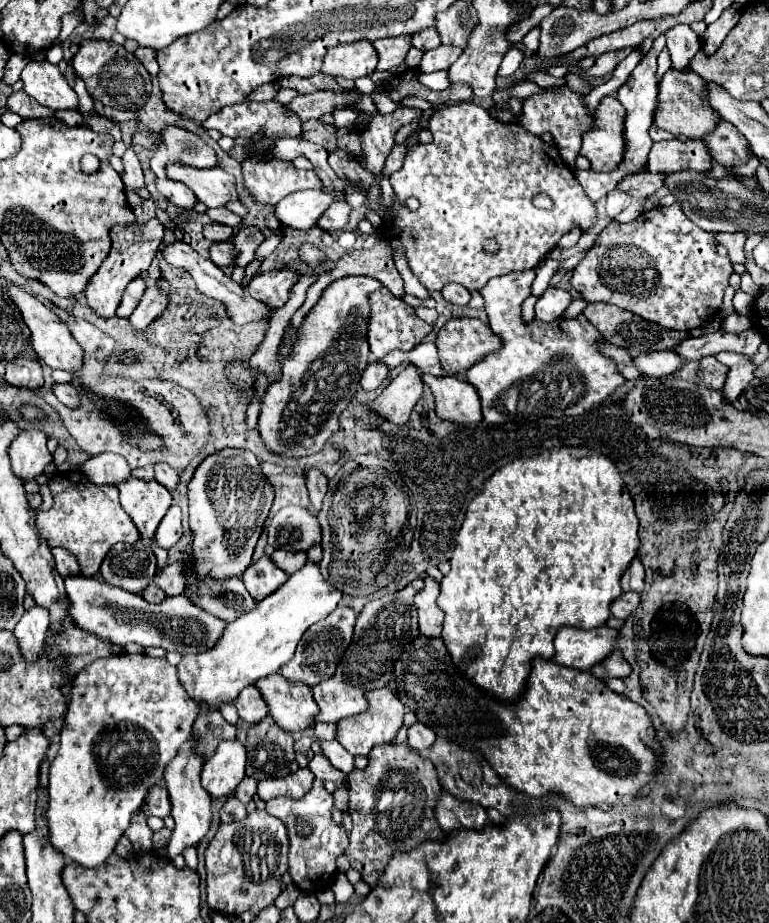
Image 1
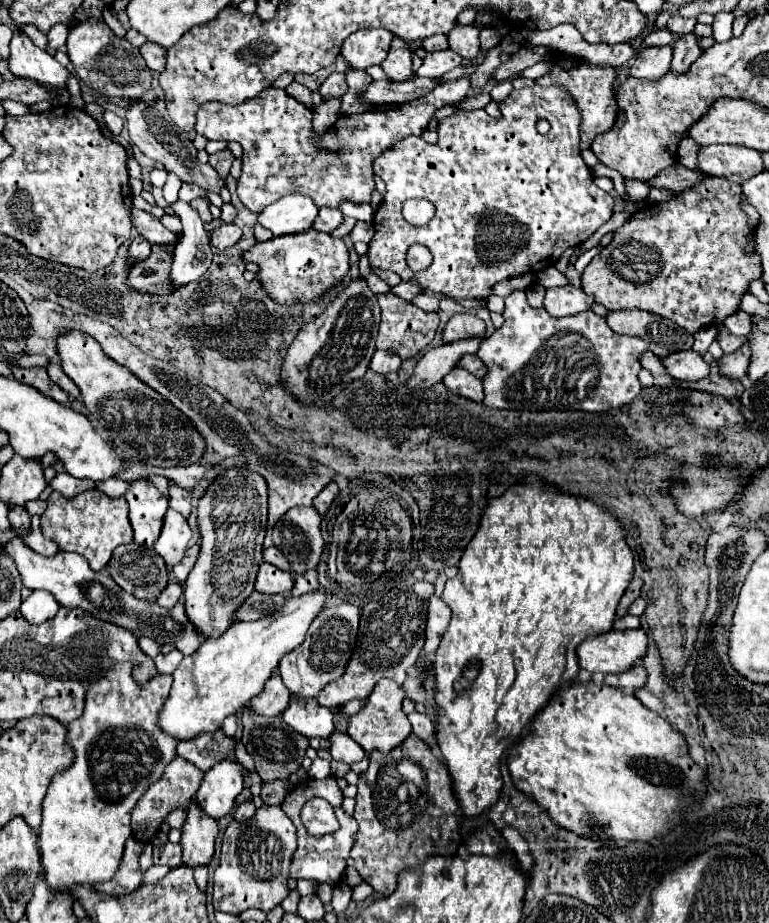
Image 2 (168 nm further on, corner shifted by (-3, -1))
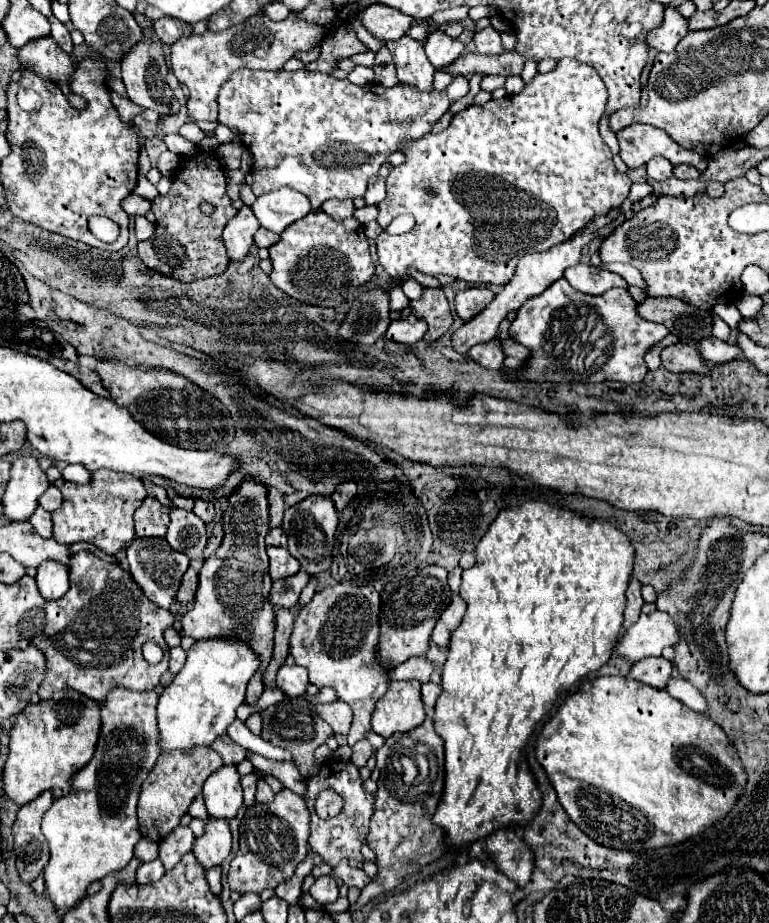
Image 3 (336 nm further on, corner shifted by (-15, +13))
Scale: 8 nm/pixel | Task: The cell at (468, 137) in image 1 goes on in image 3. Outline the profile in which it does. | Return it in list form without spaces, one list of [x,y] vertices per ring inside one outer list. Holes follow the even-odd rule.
[[[563,58],[563,60],[559,60],[559,64],[557,64],[555,70],[551,70],[547,74],[537,74],[533,78],[533,82],[523,88],[521,94],[505,96],[501,100],[489,100],[483,106],[475,106],[473,104],[473,106],[461,110],[459,114],[455,114],[453,120],[451,120],[451,124],[449,124],[449,128],[443,130],[441,134],[429,132],[421,140],[411,142],[405,148],[407,162],[401,164],[401,166],[391,168],[391,172],[387,176],[387,196],[385,196],[385,200],[381,200],[377,204],[377,210],[379,210],[377,222],[383,228],[383,232],[375,240],[377,242],[379,264],[395,280],[401,280],[407,274],[409,268],[417,268],[419,272],[429,274],[429,276],[441,276],[441,274],[445,274],[445,276],[451,276],[451,278],[457,278],[457,280],[467,280],[467,282],[475,282],[475,284],[483,284],[483,286],[503,286],[515,274],[519,258],[523,258],[525,254],[531,254],[531,252],[545,252],[551,246],[569,240],[577,230],[581,230],[583,226],[587,226],[593,220],[593,216],[603,214],[609,208],[621,206],[623,200],[629,194],[631,180],[627,178],[627,174],[617,172],[617,168],[615,168],[615,164],[611,160],[611,150],[603,142],[603,138],[599,136],[597,122],[605,114],[605,106],[607,106],[607,86],[599,78],[599,74],[591,66],[587,66],[583,62],[577,62],[577,60],[571,60],[571,58]],[[459,178],[467,178],[467,190],[465,190],[467,202],[461,200],[459,194],[457,194],[457,186],[455,184],[459,184]],[[401,214],[413,214],[415,216],[417,222],[415,222],[413,230],[407,232],[407,234],[397,234],[397,236],[389,234],[385,228],[393,222],[393,218],[397,218]]]

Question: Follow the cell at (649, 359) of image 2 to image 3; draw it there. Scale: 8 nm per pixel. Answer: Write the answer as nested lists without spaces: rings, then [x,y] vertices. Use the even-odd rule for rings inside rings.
[[[675,344],[675,346],[667,346],[661,350],[661,364],[665,370],[675,372],[675,374],[683,374],[683,372],[693,372],[693,374],[711,374],[711,366],[707,366],[707,362],[699,356],[697,348],[689,346],[689,344]]]

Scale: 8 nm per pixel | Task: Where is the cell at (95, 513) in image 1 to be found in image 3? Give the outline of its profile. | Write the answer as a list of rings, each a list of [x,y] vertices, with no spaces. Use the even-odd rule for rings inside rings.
[[[97,470],[91,474],[91,482],[87,486],[65,482],[61,492],[63,506],[53,512],[53,538],[59,544],[89,542],[107,554],[117,554],[135,538],[133,512],[145,498],[145,484],[141,478],[111,470]]]

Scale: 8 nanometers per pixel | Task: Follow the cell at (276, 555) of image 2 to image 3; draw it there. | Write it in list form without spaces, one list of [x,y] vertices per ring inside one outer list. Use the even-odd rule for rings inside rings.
[[[271,528],[265,536],[265,544],[267,546],[281,546],[287,548],[287,536],[283,532],[283,528]]]

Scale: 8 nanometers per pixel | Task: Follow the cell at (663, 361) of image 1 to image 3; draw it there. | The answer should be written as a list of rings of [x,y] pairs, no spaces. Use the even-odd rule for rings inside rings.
[[[705,338],[699,342],[699,354],[709,362],[709,364],[727,364],[739,358],[741,348],[735,344],[727,344],[719,338]]]

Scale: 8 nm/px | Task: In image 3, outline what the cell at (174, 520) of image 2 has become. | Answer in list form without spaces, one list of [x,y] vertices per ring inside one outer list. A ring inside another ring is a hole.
[[[175,508],[171,510],[171,524],[165,538],[177,552],[187,554],[191,560],[199,560],[207,546],[205,522],[193,512]]]

